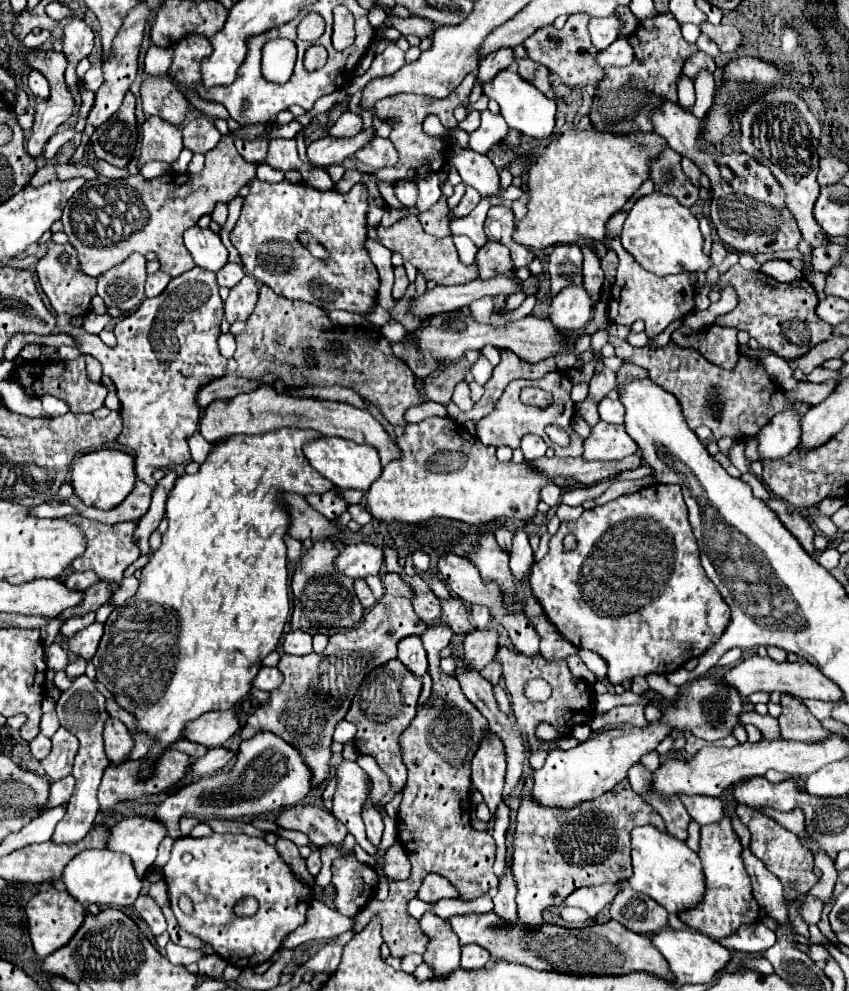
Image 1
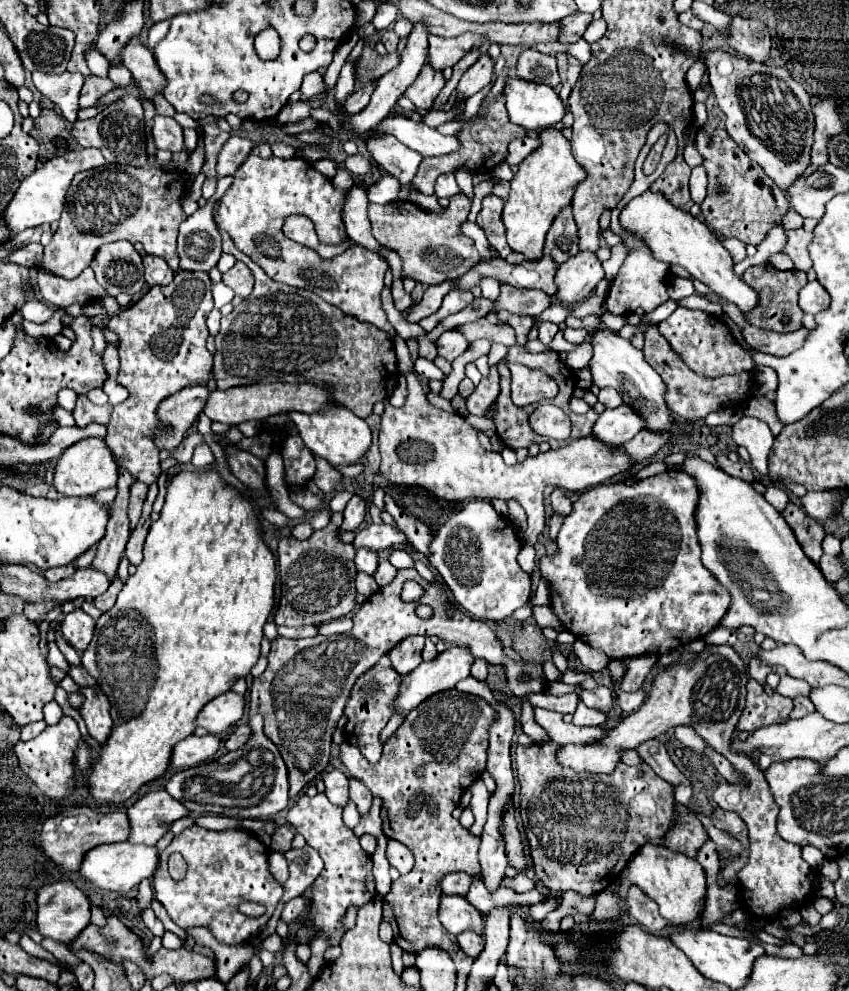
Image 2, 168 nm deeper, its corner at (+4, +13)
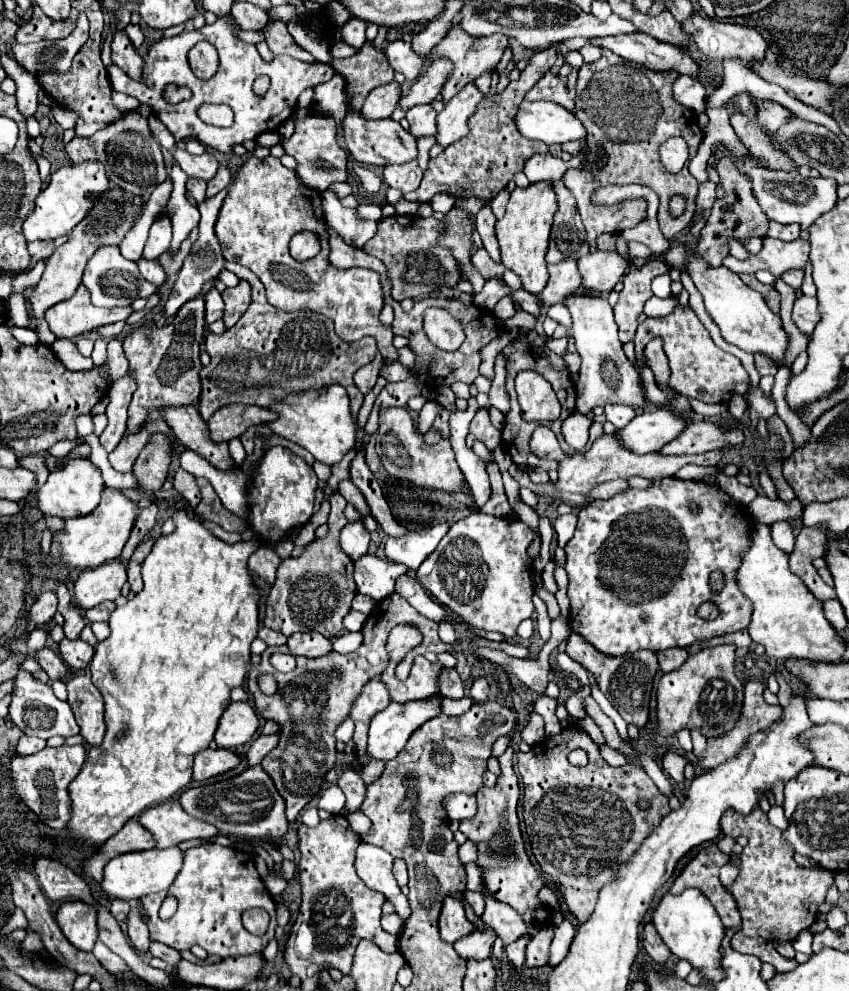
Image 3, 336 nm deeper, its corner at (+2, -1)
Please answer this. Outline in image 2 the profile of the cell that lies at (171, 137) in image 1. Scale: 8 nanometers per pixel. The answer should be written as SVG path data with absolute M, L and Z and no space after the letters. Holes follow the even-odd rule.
M160 114L154 116L152 138L154 138L156 148L160 148L160 150L170 150L170 152L184 150L182 126L170 116L160 116Z

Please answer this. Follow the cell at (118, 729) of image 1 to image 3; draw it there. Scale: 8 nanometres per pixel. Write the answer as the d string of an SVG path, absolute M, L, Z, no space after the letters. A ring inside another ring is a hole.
M76 674L66 682L68 686L68 704L80 726L80 734L90 746L98 746L104 738L104 700L100 690L92 684L90 674Z

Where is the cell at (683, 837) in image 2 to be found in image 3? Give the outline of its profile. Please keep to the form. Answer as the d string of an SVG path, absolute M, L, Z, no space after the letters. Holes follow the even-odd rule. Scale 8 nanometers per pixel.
M708 846L700 850L692 862L682 870L682 874L674 880L670 892L682 894L684 888L698 888L714 906L718 916L724 922L724 928L740 930L740 914L736 910L734 898L722 888L718 880L718 872L724 864L730 862L730 854L724 854L718 846Z

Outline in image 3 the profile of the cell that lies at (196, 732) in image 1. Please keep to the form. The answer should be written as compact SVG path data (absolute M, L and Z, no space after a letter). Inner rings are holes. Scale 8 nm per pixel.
M232 702L218 724L216 744L218 748L236 748L244 746L260 728L260 718L248 702Z

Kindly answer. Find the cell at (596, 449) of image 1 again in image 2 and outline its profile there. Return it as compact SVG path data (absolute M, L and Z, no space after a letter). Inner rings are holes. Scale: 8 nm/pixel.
M620 404L618 408L604 410L592 428L592 436L604 444L624 444L632 440L644 428L642 418L628 406Z

